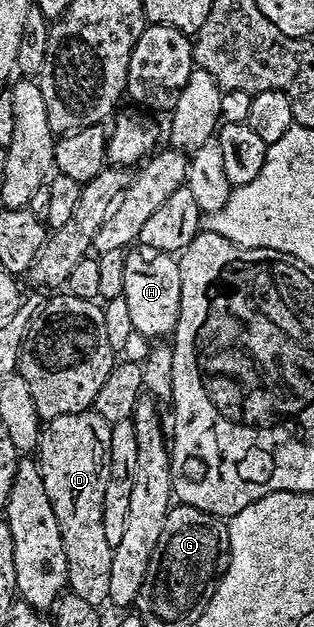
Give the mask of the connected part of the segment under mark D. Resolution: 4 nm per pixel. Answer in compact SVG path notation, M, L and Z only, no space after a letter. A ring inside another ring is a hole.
M90 409L71 413L63 417L55 417L44 424L39 440L39 466L41 476L43 477L43 489L47 489L47 497L51 497L51 509L55 509L55 518L59 521L59 533L63 533L63 549L67 553L67 573L69 581L68 590L75 592L83 601L94 605L104 604L109 597L109 586L111 585L111 557L113 556L113 547L107 545L107 536L103 533L103 493L107 489L107 477L109 476L109 462L111 461L111 424L103 417L99 417L96 411Z

